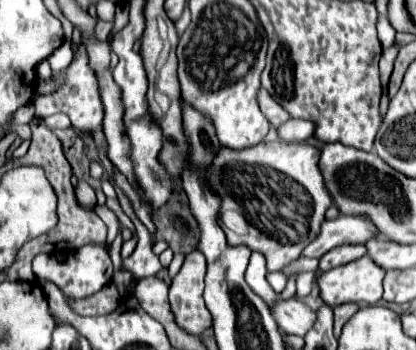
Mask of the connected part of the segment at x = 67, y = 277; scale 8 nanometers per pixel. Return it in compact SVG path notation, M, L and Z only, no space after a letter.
M94 244L82 246L76 252L72 252L66 258L66 262L58 262L50 254L38 254L34 258L34 274L38 278L48 276L48 280L52 280L64 292L64 296L68 296L72 300L82 300L82 298L88 298L94 292L98 292L104 284L110 282L110 272L112 272L112 260L110 260L106 246L94 246Z

